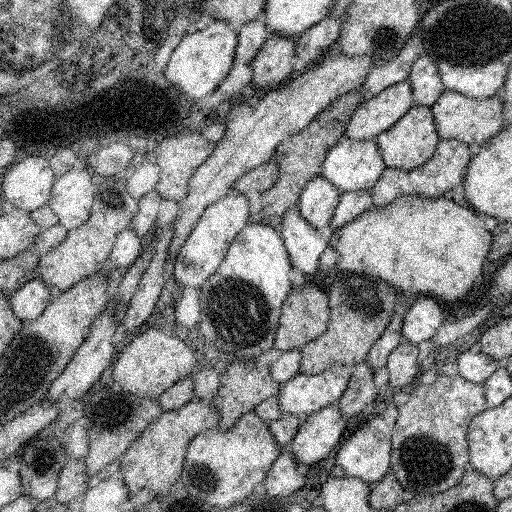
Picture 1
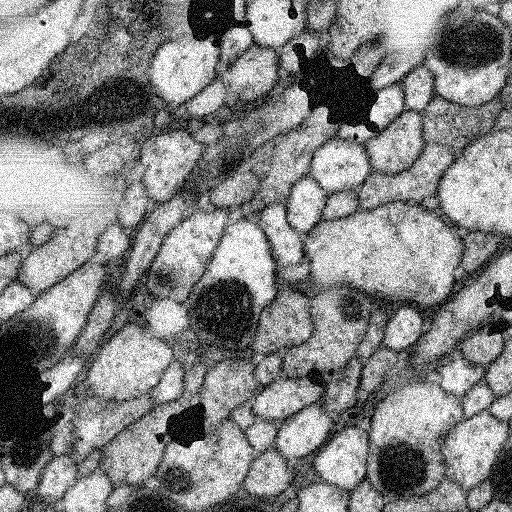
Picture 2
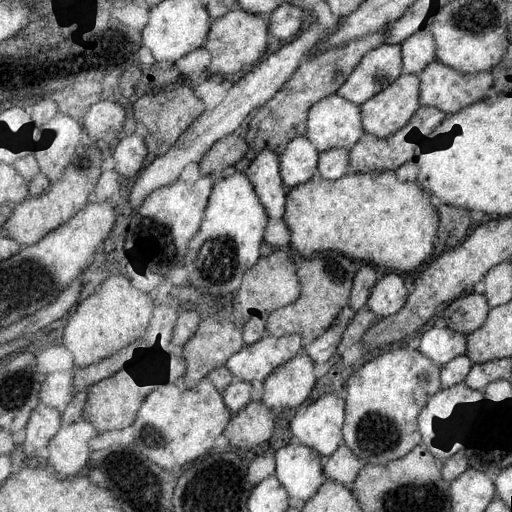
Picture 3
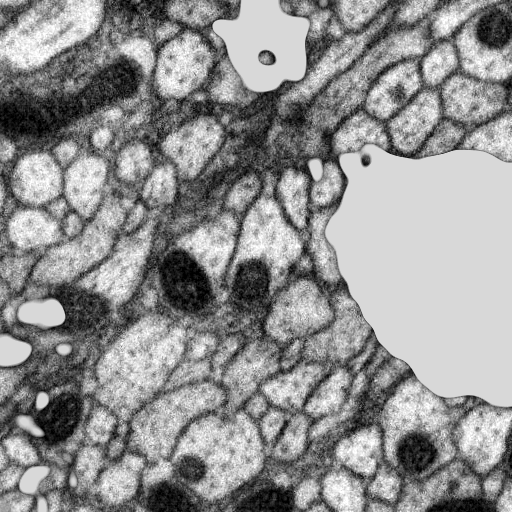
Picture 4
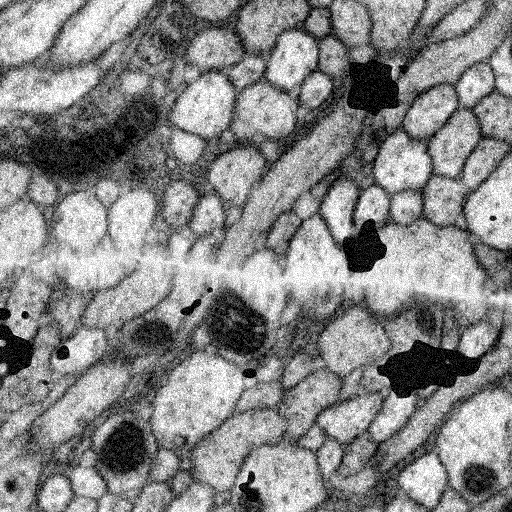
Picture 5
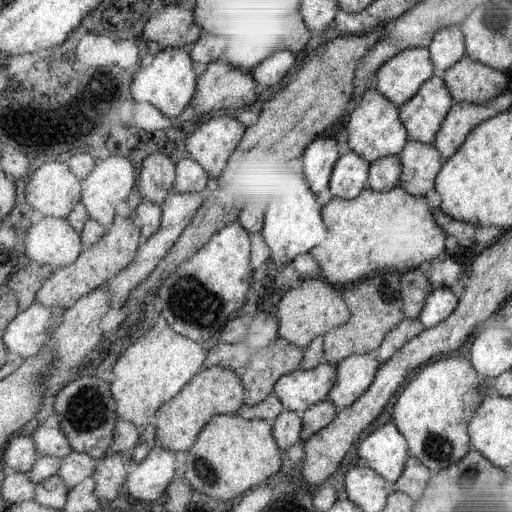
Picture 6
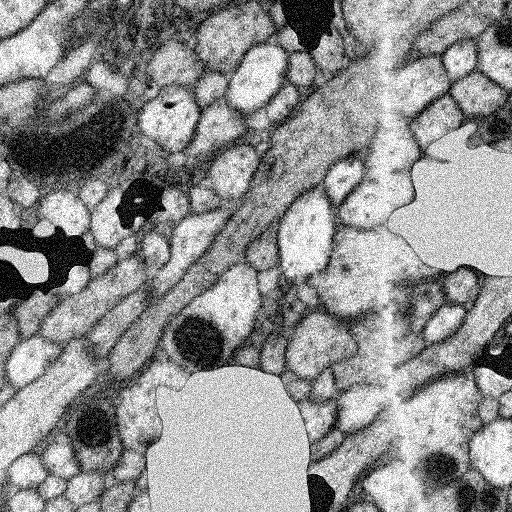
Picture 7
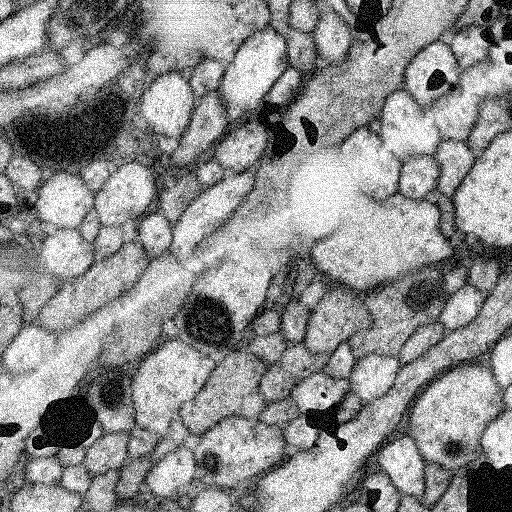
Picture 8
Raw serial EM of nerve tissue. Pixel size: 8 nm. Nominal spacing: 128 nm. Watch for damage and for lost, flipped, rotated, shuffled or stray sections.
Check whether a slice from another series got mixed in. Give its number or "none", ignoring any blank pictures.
none

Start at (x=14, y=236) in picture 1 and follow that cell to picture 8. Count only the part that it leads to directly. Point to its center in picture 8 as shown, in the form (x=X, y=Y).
(x=66, y=253)

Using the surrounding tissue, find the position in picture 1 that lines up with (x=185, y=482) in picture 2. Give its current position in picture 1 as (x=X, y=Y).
(x=212, y=482)

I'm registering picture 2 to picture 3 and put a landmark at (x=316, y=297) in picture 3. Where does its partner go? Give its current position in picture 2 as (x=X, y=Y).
(x=337, y=335)

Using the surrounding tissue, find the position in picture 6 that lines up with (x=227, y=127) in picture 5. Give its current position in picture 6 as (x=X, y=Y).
(x=191, y=95)

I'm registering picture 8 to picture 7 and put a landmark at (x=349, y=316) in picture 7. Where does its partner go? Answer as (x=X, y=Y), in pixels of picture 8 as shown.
(x=355, y=287)

